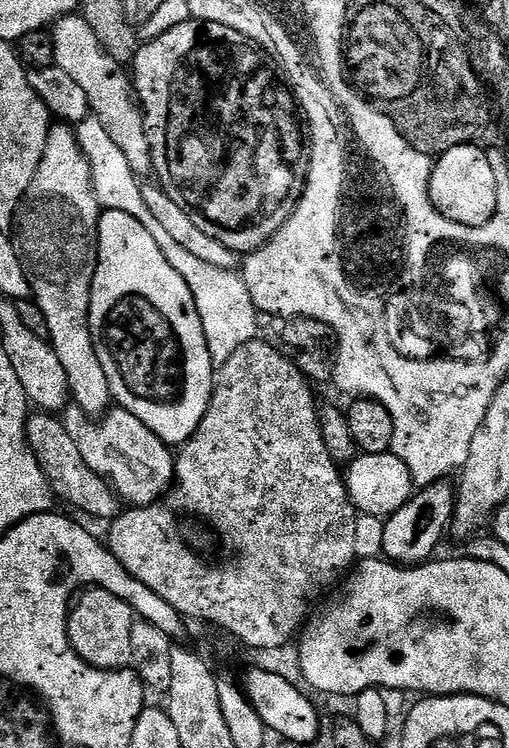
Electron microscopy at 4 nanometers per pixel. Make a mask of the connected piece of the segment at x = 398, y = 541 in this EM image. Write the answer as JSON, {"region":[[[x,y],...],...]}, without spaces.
{"region":[[[439,480],[423,485],[413,494],[406,506],[384,520],[385,546],[383,555],[393,564],[415,566],[423,564],[437,555],[436,547],[440,544],[444,532],[449,531],[452,522],[452,510],[456,506],[457,489],[451,488],[448,480]]]}

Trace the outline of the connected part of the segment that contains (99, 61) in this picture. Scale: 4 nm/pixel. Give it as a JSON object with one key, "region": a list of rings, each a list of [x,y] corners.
{"region":[[[83,15],[62,17],[56,21],[51,33],[55,67],[66,70],[66,74],[70,74],[70,78],[74,78],[74,82],[86,90],[86,98],[92,107],[91,115],[100,120],[102,126],[106,126],[106,134],[110,134],[118,150],[122,150],[126,162],[130,162],[130,170],[134,170],[137,177],[147,177],[144,175],[153,171],[150,142],[144,125],[144,114],[134,91],[134,81],[125,65],[119,64],[105,50],[98,34],[94,34],[90,22],[84,20]]]}

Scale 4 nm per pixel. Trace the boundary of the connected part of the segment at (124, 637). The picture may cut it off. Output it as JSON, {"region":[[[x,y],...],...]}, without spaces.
{"region":[[[92,586],[85,591],[85,598],[68,614],[68,640],[72,649],[91,668],[101,668],[107,672],[127,669],[132,663],[130,638],[136,620],[130,606],[122,598],[114,598],[111,590],[104,586]]]}

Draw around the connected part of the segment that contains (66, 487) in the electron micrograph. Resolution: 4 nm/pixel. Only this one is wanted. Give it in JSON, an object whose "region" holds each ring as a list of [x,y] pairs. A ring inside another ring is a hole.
{"region":[[[32,414],[28,418],[28,444],[34,450],[34,458],[38,458],[38,466],[42,466],[42,474],[52,487],[52,495],[57,501],[65,500],[72,508],[93,516],[96,520],[111,522],[120,515],[122,501],[116,494],[116,489],[104,479],[94,474],[90,466],[82,458],[78,446],[66,434],[63,419],[52,414]]]}

